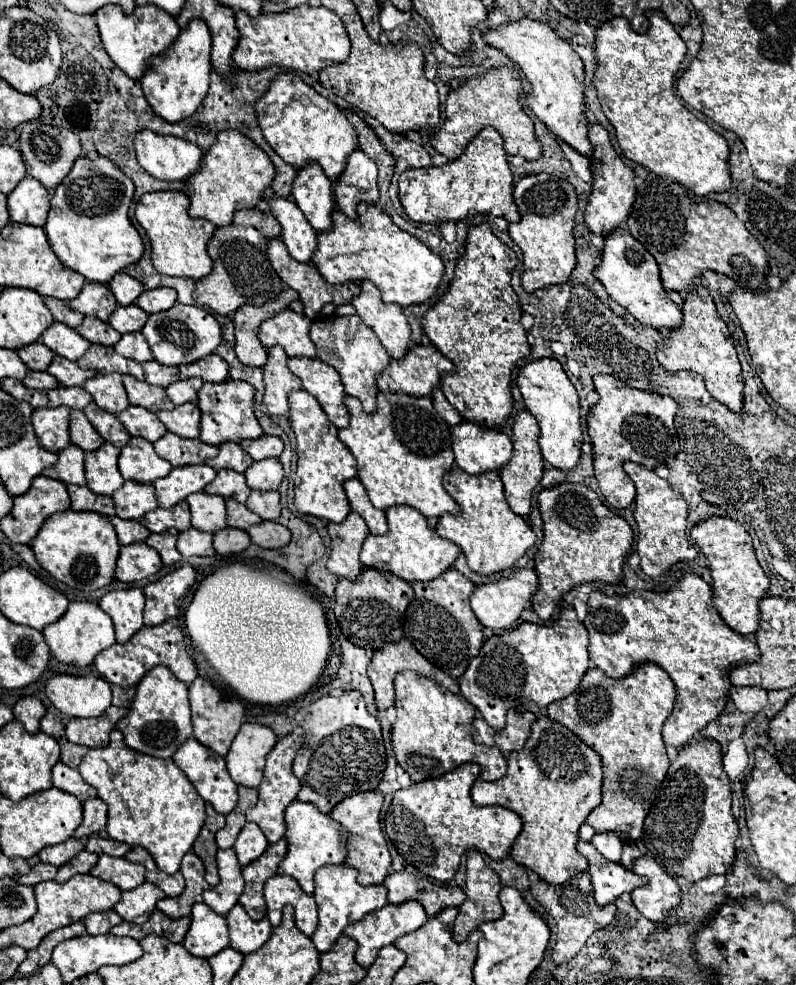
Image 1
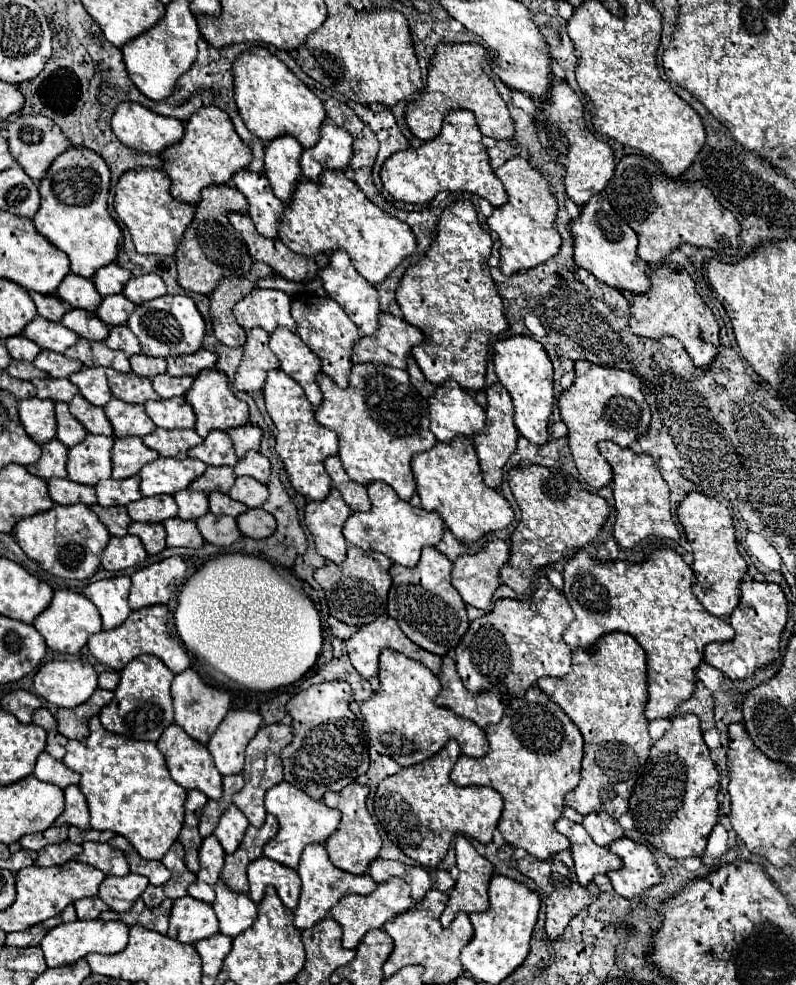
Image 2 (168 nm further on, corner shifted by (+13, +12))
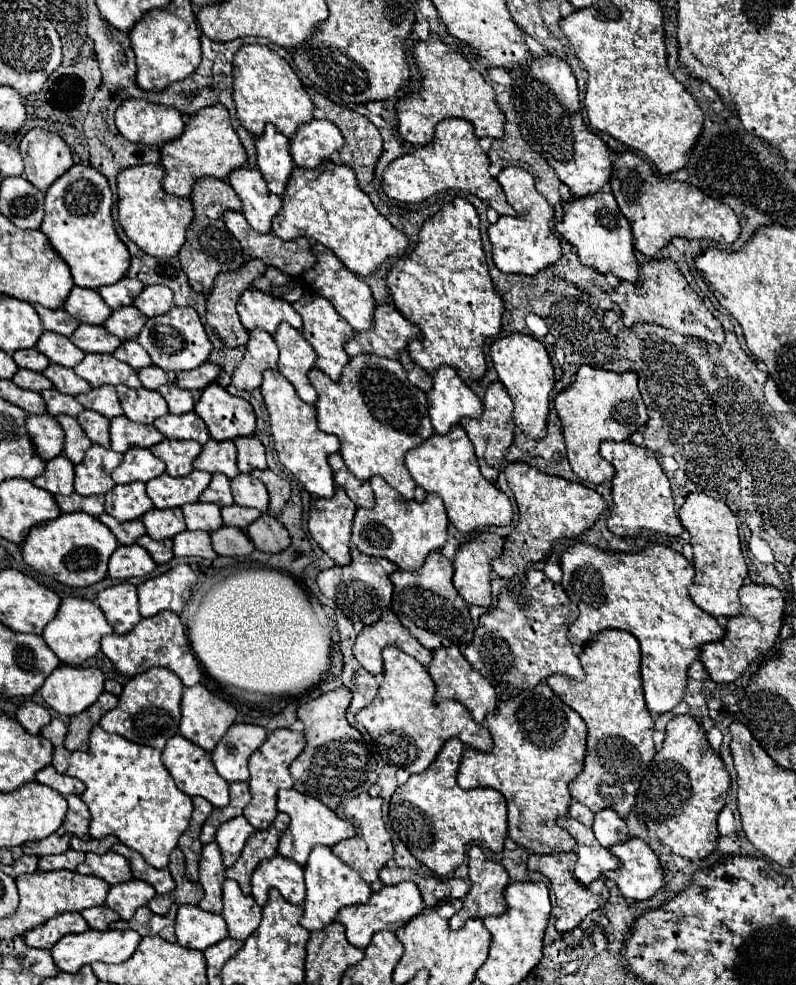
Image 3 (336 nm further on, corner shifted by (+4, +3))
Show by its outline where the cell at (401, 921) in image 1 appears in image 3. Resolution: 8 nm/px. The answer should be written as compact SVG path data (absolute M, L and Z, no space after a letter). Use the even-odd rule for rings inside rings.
M402 881L398 885L392 885L392 887L382 887L378 893L372 895L372 899L366 905L352 905L352 907L340 909L338 919L346 927L348 943L358 947L358 949L364 949L372 941L374 933L378 933L378 931L396 933L400 929L400 925L404 925L412 917L420 915L422 909L424 909L424 901L420 897L418 887L410 881Z

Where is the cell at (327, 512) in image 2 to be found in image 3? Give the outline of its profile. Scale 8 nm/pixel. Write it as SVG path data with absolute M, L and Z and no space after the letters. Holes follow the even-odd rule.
M336 487L332 499L316 499L310 507L308 531L336 565L350 565L350 529L354 513L356 505L352 505L340 487Z

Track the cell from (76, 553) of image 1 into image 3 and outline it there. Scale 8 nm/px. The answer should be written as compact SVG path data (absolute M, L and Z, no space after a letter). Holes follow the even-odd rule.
M62 513L44 525L32 527L22 543L24 561L42 575L50 575L68 587L88 587L106 577L106 565L118 541L110 529L88 513Z

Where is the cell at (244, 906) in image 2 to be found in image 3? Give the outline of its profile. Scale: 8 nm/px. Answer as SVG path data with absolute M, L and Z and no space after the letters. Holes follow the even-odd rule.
M226 879L222 917L228 925L230 937L244 941L258 929L262 921L262 907L250 895L244 895L236 881Z

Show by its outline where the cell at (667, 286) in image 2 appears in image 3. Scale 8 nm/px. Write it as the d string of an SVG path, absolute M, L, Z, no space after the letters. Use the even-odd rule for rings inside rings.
M652 259L640 265L640 281L638 283L622 281L620 287L614 291L614 301L620 305L624 313L626 327L634 327L636 323L656 323L680 335L698 337L710 345L724 343L722 323L708 311L704 301L696 295L696 291L688 285L684 275L680 273L678 265L670 259Z

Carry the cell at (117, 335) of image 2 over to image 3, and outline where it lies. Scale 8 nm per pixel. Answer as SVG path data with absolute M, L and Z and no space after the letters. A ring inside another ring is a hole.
M122 341L122 345L114 351L114 357L132 365L134 369L142 369L142 367L148 367L150 365L150 357L148 353L144 351L144 347L138 343L138 341Z

